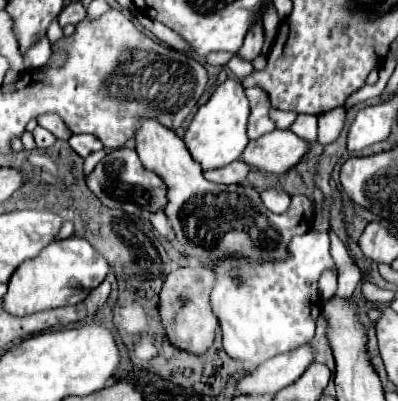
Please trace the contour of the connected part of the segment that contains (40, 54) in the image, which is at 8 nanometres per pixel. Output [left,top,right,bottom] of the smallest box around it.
[24,36,50,70]

